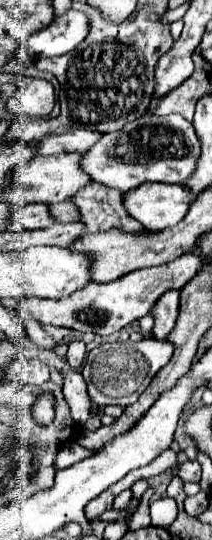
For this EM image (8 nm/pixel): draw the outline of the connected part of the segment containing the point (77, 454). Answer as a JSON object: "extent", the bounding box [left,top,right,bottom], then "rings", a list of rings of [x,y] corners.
{"extent":[55,441,93,471],"rings":[[[71,441],[71,443],[65,443],[65,447],[61,447],[57,453],[59,453],[59,455],[55,457],[55,471],[67,469],[67,467],[71,467],[73,463],[77,463],[77,461],[81,461],[81,459],[93,455],[91,451],[81,449],[81,447],[79,447],[77,443],[73,443],[73,441]]]}

